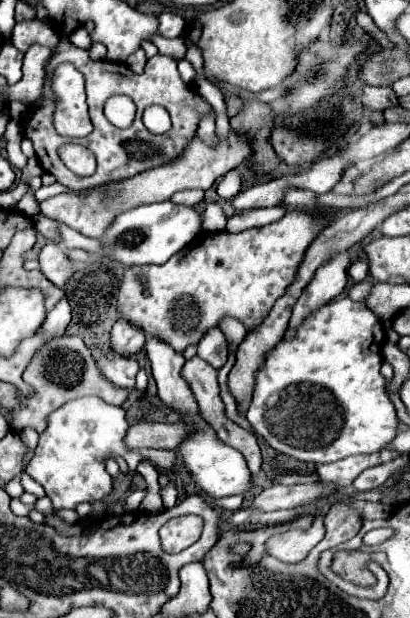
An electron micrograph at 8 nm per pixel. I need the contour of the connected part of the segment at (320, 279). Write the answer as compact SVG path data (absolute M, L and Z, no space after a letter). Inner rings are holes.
M337 251L333 253L317 271L315 277L311 279L311 283L303 289L301 297L297 299L295 307L293 307L293 315L289 321L289 329L285 333L285 337L291 337L295 327L315 309L321 307L323 303L329 303L331 299L335 299L337 295L343 293L347 279L345 279L345 271L351 265L351 255L349 251Z

